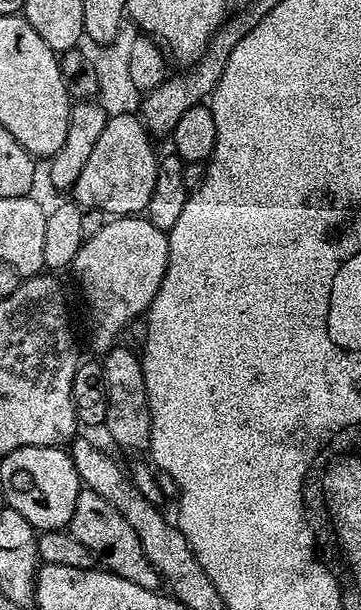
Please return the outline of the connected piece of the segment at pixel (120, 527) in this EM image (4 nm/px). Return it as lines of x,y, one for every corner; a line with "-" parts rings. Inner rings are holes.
90,490
80,491
69,531
72,536
77,538
77,542
81,542
81,546
89,549
98,559
99,556
103,559
102,567
106,571
117,574
142,588
155,590
160,587
161,577
145,558
145,554
141,550
141,542
137,538
133,526
129,526
129,522
125,522
125,518
121,514
117,514
117,510
113,506
109,506
109,502
105,502
105,498
101,498
101,494

